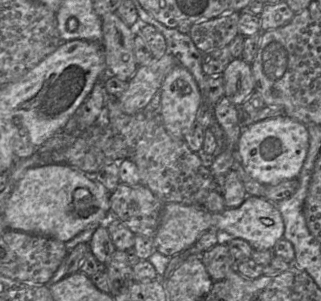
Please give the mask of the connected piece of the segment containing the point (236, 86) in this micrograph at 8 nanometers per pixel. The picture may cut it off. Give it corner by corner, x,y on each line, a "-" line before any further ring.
242,58
233,59
224,70
225,96
235,105
243,102
255,91
251,64

